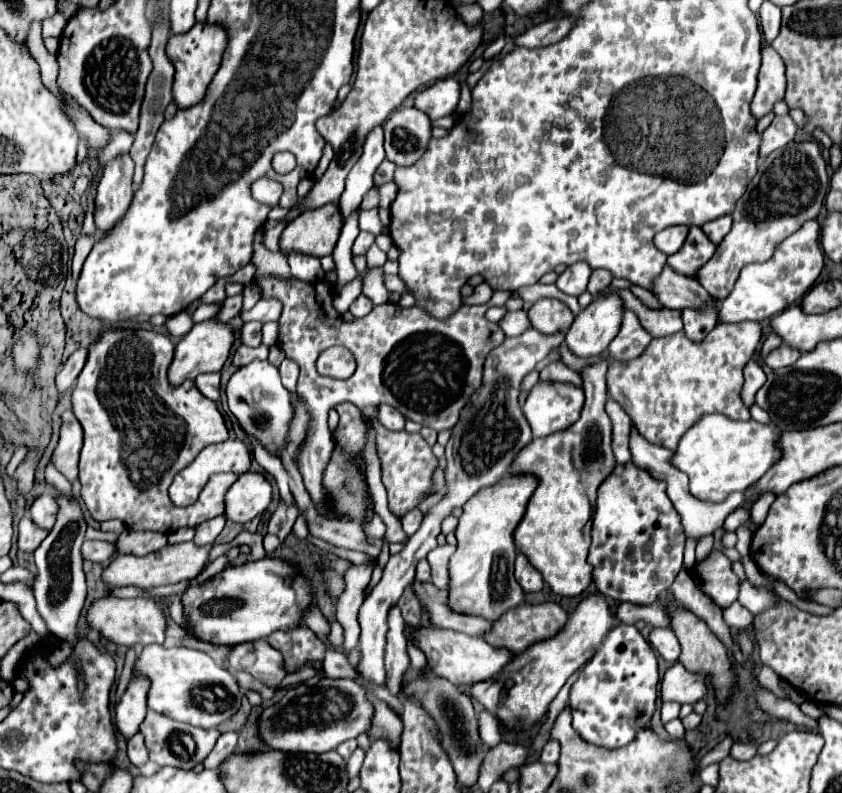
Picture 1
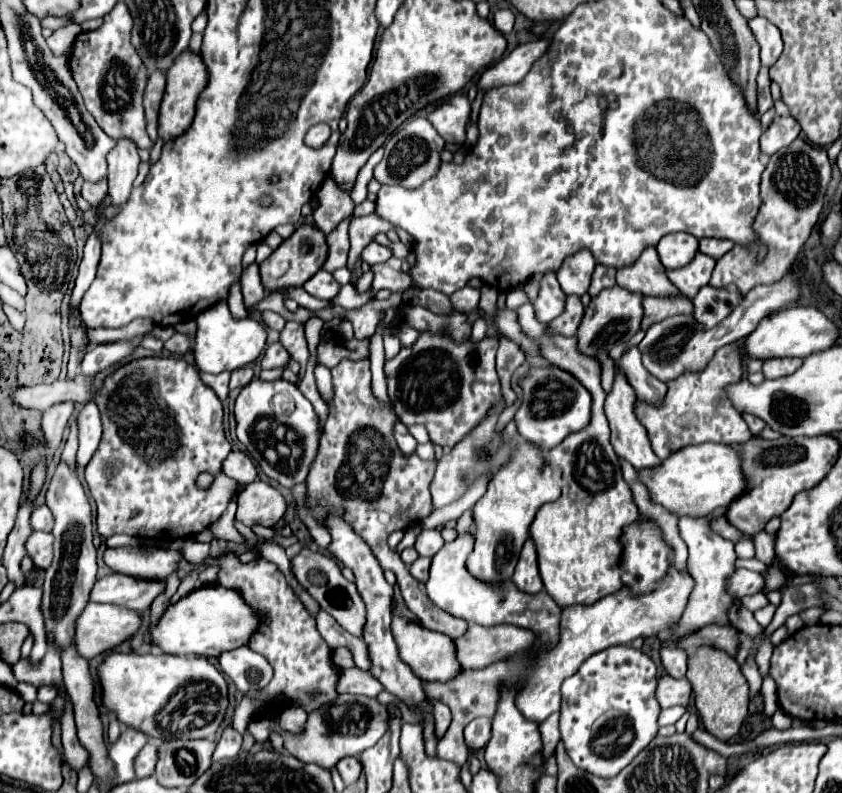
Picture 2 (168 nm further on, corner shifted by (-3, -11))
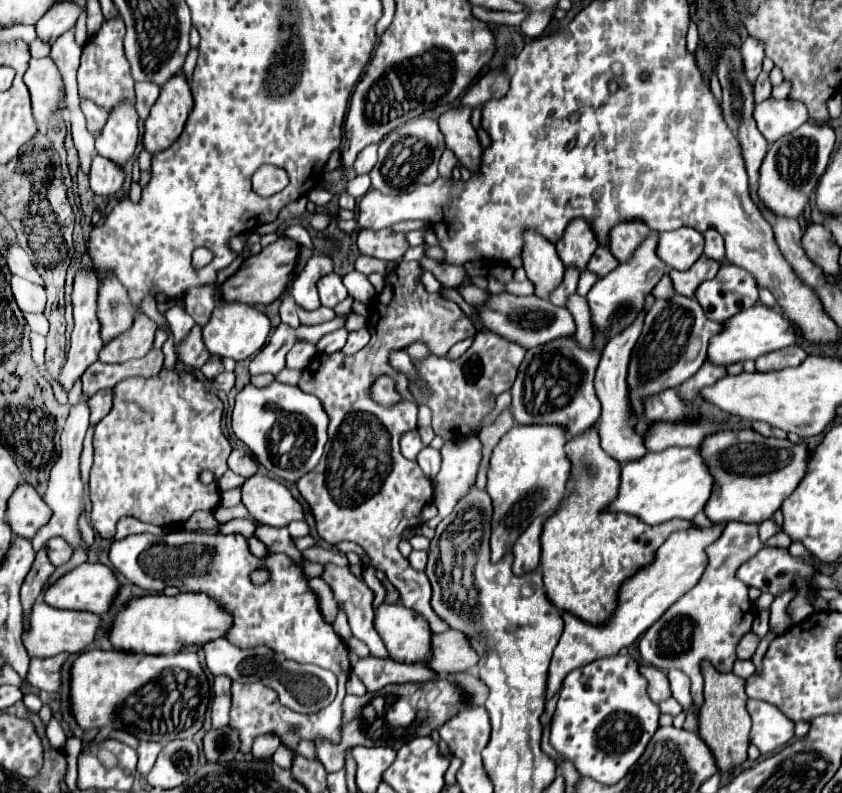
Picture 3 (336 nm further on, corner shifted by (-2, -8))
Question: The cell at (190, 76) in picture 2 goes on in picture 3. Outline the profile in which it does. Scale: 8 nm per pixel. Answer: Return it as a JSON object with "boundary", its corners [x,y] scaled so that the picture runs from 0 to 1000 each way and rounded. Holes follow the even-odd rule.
{"boundary":[[[211,92],[200,107],[195,107],[171,155],[169,180],[181,195],[200,188],[214,173],[221,150],[228,142],[228,132],[226,105],[219,92]]]}

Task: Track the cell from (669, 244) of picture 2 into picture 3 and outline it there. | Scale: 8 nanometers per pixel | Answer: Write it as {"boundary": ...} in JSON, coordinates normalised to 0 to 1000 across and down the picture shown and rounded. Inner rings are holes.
{"boundary":[[[808,286],[803,291],[784,294],[781,299],[781,324],[798,339],[817,339],[834,322],[836,299],[822,286]]]}

